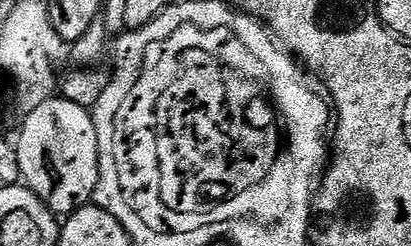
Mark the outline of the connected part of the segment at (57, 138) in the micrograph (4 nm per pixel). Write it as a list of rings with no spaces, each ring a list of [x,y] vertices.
[[[52,96],[27,114],[16,137],[22,181],[59,216],[88,205],[100,178],[99,149],[94,115],[62,96]]]

